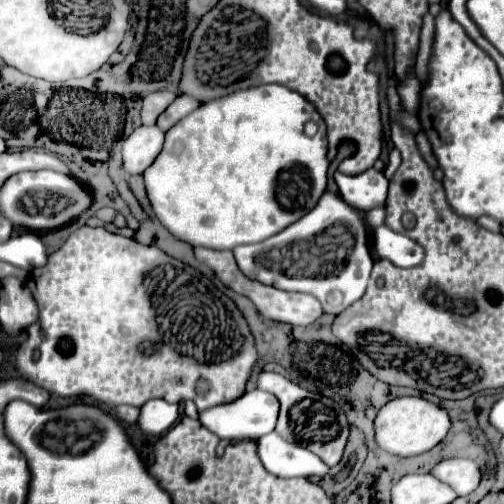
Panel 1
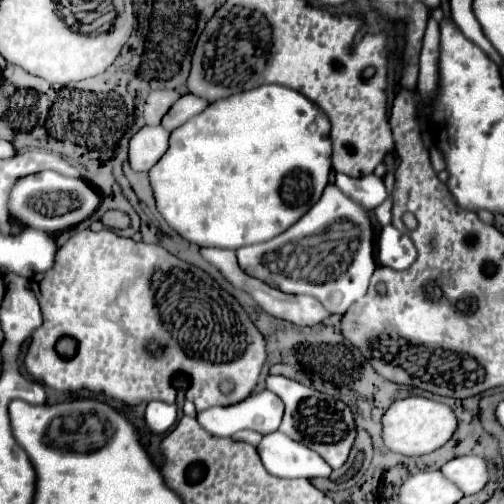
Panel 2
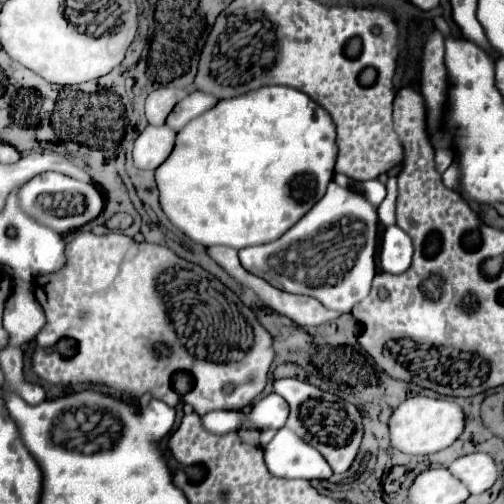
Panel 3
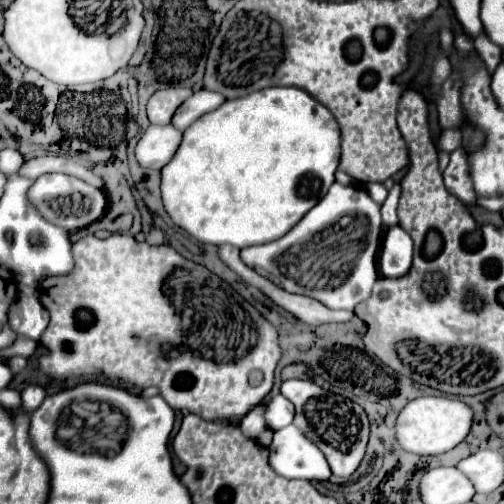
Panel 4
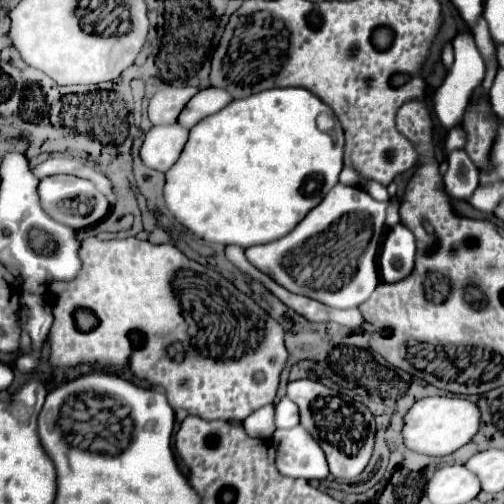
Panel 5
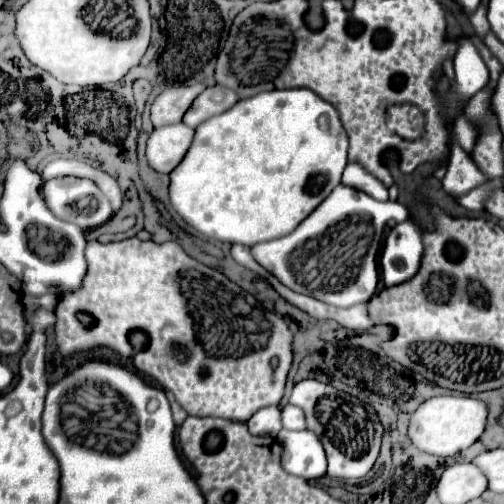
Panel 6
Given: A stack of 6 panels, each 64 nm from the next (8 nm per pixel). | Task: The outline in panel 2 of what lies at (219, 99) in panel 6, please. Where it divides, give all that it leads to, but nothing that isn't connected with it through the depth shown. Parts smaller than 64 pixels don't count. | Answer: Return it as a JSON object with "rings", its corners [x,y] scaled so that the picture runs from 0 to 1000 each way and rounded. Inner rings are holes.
{"rings":[[[365,187],[357,198],[349,198],[349,206],[333,218],[333,226],[321,238],[321,250],[333,254],[337,262],[349,258],[353,250],[361,250],[365,242],[373,242],[381,230],[389,230],[393,222],[401,222],[405,214],[413,214],[413,198],[385,190],[385,187]]]}

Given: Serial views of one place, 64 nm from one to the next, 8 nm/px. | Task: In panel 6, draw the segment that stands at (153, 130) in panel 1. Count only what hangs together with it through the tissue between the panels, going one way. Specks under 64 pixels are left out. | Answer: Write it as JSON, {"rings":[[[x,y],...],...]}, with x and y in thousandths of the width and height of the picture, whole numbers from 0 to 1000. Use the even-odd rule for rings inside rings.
{"rings":[[[365,242],[306,254],[306,262],[294,274],[294,294],[290,294],[298,329],[310,341],[337,345],[369,310],[385,278],[385,262],[389,258],[373,254]]]}

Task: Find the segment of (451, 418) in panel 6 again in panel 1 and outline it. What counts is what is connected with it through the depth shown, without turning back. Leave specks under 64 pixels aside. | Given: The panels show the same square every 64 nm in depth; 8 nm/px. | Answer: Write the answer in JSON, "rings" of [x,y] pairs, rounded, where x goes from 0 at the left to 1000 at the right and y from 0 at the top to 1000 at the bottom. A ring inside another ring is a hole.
{"rings":[[[802,786],[774,794],[746,825],[746,881],[750,889],[786,905],[829,905],[873,881],[893,853],[889,817],[833,786]]]}

